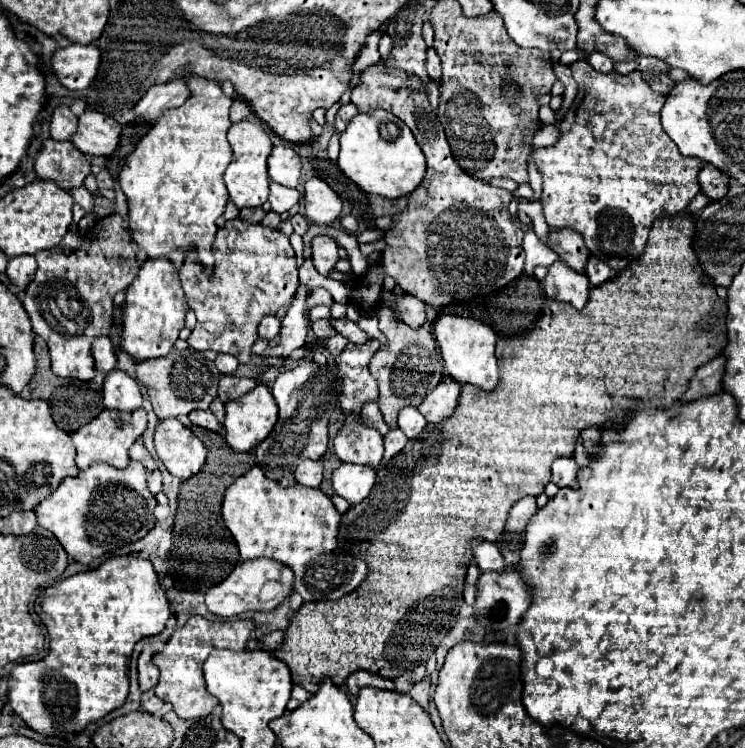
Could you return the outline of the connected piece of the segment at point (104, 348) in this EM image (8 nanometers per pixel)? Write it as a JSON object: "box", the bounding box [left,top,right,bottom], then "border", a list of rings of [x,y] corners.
{"box":[91,335,117,377],"border":[[[101,335],[93,341],[93,347],[91,347],[91,353],[93,353],[93,359],[95,359],[95,369],[105,377],[109,371],[115,369],[117,365],[117,357],[115,357],[115,349],[113,349],[113,343],[109,337]]]}

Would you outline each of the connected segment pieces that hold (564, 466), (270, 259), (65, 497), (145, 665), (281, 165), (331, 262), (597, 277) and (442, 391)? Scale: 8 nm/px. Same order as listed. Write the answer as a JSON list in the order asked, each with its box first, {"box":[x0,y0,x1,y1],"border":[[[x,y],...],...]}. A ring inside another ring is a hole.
[{"box":[551,457,579,489],"border":[[[559,457],[559,459],[553,461],[551,481],[553,481],[557,487],[577,489],[577,471],[579,471],[579,465],[575,463],[575,459]]]},{"box":[179,219,299,363],"border":[[[233,219],[217,231],[213,253],[217,261],[213,277],[205,277],[193,251],[187,253],[179,269],[187,305],[197,315],[197,325],[187,343],[195,351],[211,349],[215,353],[229,353],[237,357],[239,363],[247,363],[251,359],[251,347],[257,341],[259,321],[265,315],[275,315],[281,305],[293,299],[299,287],[295,251],[289,237],[279,229]]]},{"box":[35,461,157,565],"border":[[[131,461],[125,469],[113,469],[111,465],[105,465],[105,463],[93,463],[89,469],[81,471],[77,477],[65,477],[61,485],[57,487],[57,491],[53,491],[49,497],[45,497],[37,505],[35,509],[37,523],[57,537],[57,541],[63,545],[69,557],[73,557],[81,565],[89,565],[101,555],[109,551],[117,551],[119,547],[145,537],[153,529],[155,525],[153,509],[157,501],[147,489],[145,475],[147,475],[145,467],[137,461]]]},{"box":[139,649,159,691],"border":[[[143,649],[143,653],[139,655],[139,689],[141,691],[149,691],[157,685],[159,681],[159,669],[151,663],[151,649]]]},{"box":[267,145,301,187],"border":[[[275,145],[269,153],[267,167],[269,167],[271,181],[287,185],[287,187],[297,187],[299,173],[301,173],[301,161],[291,147]]]},{"box":[311,235,339,275],"border":[[[317,235],[311,241],[311,249],[313,249],[313,265],[315,265],[315,269],[321,275],[327,275],[335,267],[337,259],[339,259],[337,243],[329,235]]]},{"box":[585,257,617,287],"border":[[[595,257],[589,259],[585,273],[587,273],[587,277],[589,277],[589,281],[591,281],[593,287],[597,287],[597,285],[601,285],[601,283],[605,283],[605,281],[609,281],[609,279],[613,279],[617,275],[617,271],[613,271],[603,261],[597,261]]]},{"box":[419,379,461,425],"border":[[[443,379],[439,387],[433,393],[429,393],[429,397],[425,397],[425,401],[419,405],[421,415],[427,419],[427,423],[435,423],[435,425],[449,419],[457,407],[459,393],[461,389],[457,389],[453,381]]]}]

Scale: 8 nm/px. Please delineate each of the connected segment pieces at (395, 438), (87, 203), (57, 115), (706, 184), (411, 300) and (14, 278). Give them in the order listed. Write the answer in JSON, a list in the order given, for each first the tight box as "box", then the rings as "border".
[{"box":[383,429,407,461],"border":[[[391,429],[383,439],[385,439],[385,461],[389,461],[407,445],[407,437],[399,429]]]},{"box":[69,187,93,213],"border":[[[85,187],[71,189],[69,193],[73,195],[73,199],[75,199],[75,201],[77,201],[77,203],[79,203],[79,205],[81,205],[81,207],[87,211],[87,213],[93,209],[93,195],[91,195],[91,193],[89,193]]]},{"box":[51,105,77,141],"border":[[[59,105],[51,117],[51,137],[55,141],[67,141],[77,129],[77,117],[67,105]]]},{"box":[699,165,729,201],"border":[[[705,165],[699,173],[699,187],[701,193],[707,195],[711,201],[721,201],[729,189],[729,177],[717,173],[713,165]]]},{"box":[395,295,425,329],"border":[[[395,295],[403,323],[417,329],[425,323],[425,303],[413,295]]]},{"box":[7,255,37,287],"border":[[[33,255],[29,257],[13,257],[7,263],[7,277],[13,285],[17,287],[25,287],[29,285],[29,281],[33,279],[33,273],[37,271],[37,261]]]}]

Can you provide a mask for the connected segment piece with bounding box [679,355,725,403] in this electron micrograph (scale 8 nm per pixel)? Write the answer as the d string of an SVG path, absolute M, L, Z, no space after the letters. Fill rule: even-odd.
M719 355L719 357L711 359L709 363L701 365L697 369L697 373L691 377L689 389L683 393L679 403L689 403L689 401L697 401L697 399L703 399L703 397L709 397L709 395L717 395L721 391L723 365L725 365L723 355Z

